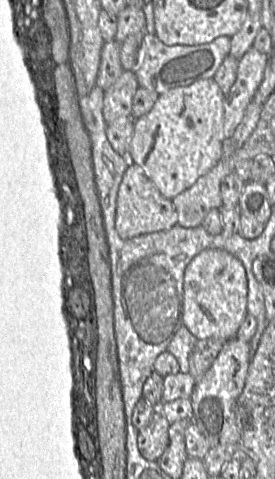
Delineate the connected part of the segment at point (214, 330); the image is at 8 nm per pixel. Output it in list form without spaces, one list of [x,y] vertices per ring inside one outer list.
[[[205,249],[186,266],[182,322],[198,340],[231,339],[248,313],[248,280],[242,262],[223,249]]]

